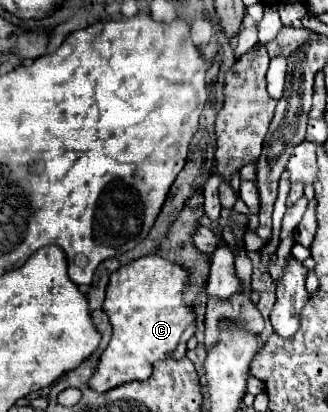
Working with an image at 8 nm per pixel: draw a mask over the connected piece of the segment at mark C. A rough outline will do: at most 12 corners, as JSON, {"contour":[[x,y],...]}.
{"contour":[[158,254],[110,274],[112,338],[88,388],[148,380],[196,332],[188,274]]}

